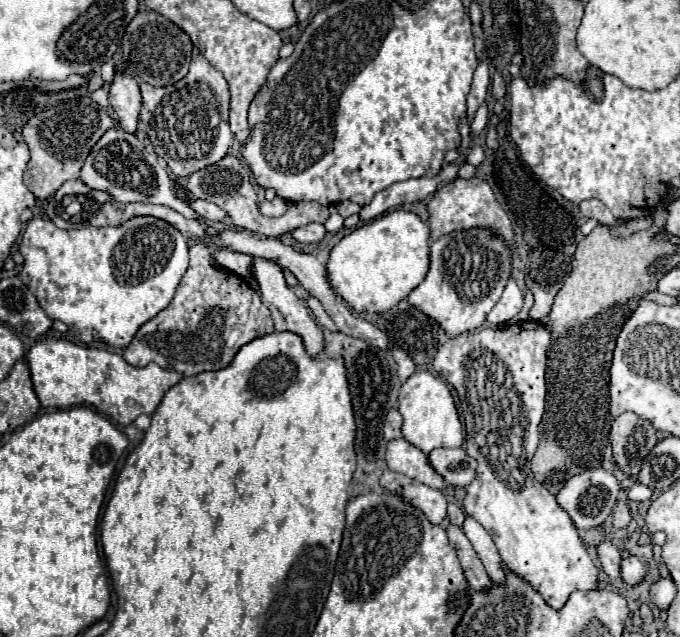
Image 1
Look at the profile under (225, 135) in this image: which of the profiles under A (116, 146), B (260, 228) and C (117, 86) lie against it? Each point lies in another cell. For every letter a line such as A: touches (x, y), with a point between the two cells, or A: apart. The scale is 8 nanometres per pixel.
A: touches (164, 164)
B: touches (207, 166)
C: touches (142, 105)

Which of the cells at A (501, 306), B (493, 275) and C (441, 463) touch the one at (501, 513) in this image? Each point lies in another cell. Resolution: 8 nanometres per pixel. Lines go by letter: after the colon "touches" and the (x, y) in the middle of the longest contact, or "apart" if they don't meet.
A: touches (495, 326)
B: touches (467, 331)
C: touches (475, 463)

